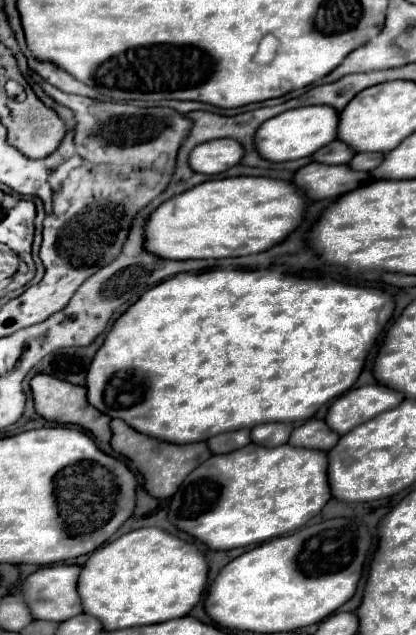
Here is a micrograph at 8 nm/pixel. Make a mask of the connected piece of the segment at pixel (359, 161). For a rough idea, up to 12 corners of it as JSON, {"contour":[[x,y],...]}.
{"contour":[[357,153],[349,161],[353,171],[371,171],[383,155]]}

